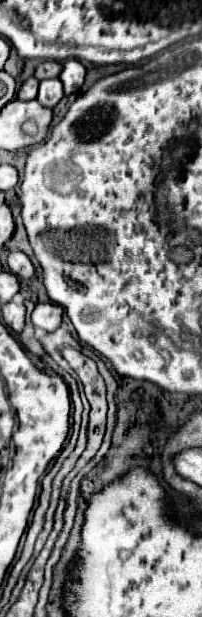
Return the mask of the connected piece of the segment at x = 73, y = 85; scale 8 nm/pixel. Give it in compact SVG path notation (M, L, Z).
M71 58L71 60L65 60L63 62L63 72L61 72L61 82L65 86L65 94L71 94L71 92L77 92L85 80L85 66Z

